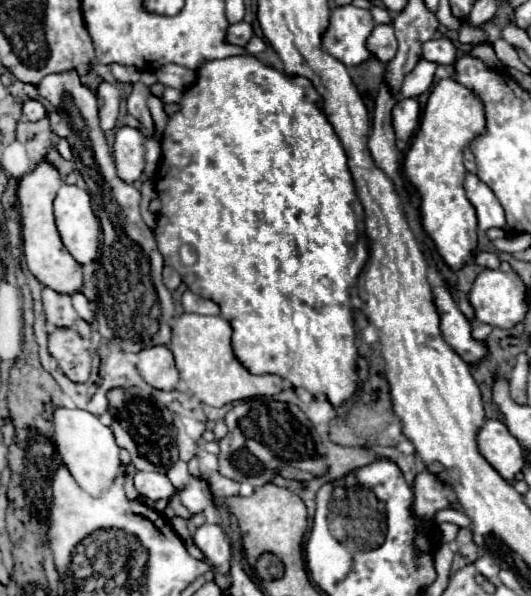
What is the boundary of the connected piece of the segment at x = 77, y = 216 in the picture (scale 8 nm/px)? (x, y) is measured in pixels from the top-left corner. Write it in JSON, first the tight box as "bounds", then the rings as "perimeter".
{"bounds":[54,185,100,265],"perimeter":[[[64,185],[56,199],[54,199],[54,215],[56,215],[56,227],[58,233],[62,237],[64,247],[70,251],[70,255],[80,263],[86,265],[90,261],[96,259],[98,255],[98,241],[100,241],[100,223],[92,211],[92,203],[90,203],[90,195],[76,187],[76,185]]]}

